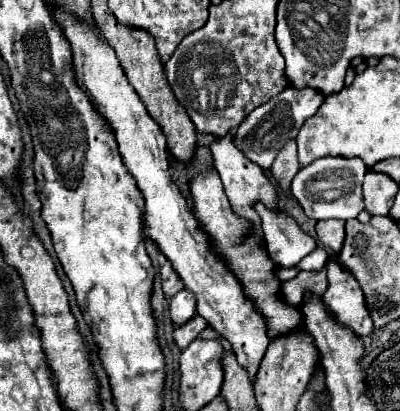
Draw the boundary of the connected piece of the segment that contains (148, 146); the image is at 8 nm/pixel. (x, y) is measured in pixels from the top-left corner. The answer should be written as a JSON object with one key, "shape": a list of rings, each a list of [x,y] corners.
{"shape":[[[55,16],[55,20],[61,24],[65,38],[71,44],[77,84],[89,94],[97,112],[111,124],[123,164],[145,196],[145,232],[171,260],[185,288],[195,294],[197,314],[203,316],[213,330],[217,330],[231,342],[237,362],[247,370],[249,380],[255,382],[259,364],[271,342],[267,336],[267,322],[243,294],[239,280],[231,276],[227,264],[223,264],[223,260],[213,252],[207,232],[199,226],[199,220],[195,218],[191,206],[179,192],[177,184],[171,180],[167,142],[159,124],[149,116],[135,90],[129,86],[113,48],[101,36],[91,36],[91,32],[83,28],[83,24],[59,20],[59,16]]]}

